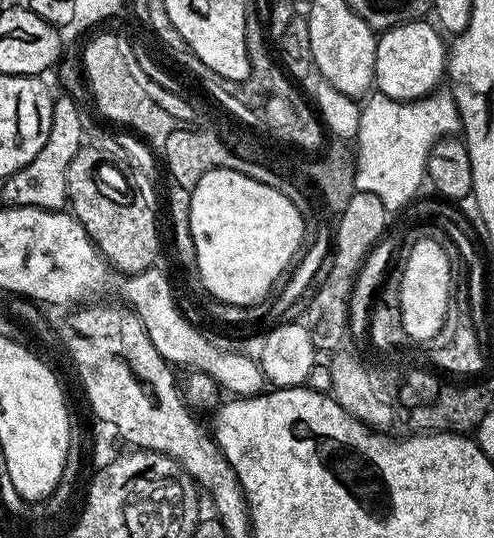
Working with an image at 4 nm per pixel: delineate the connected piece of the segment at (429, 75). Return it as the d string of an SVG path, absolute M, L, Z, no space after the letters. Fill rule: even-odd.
M426 19L410 20L378 33L374 82L378 92L394 100L420 100L440 87L439 79L442 81L447 71L448 49L445 44L443 48L440 29L427 23Z

